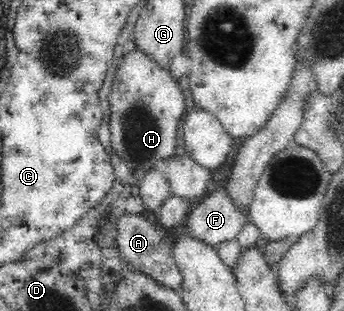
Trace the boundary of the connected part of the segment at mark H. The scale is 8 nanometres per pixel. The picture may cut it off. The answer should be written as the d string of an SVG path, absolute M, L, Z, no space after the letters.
M137 50L123 56L110 94L109 136L112 150L120 157L130 174L140 174L142 182L148 172L158 169L158 164L175 156L176 130L184 114L184 98L178 82L168 71L154 65L151 58Z

